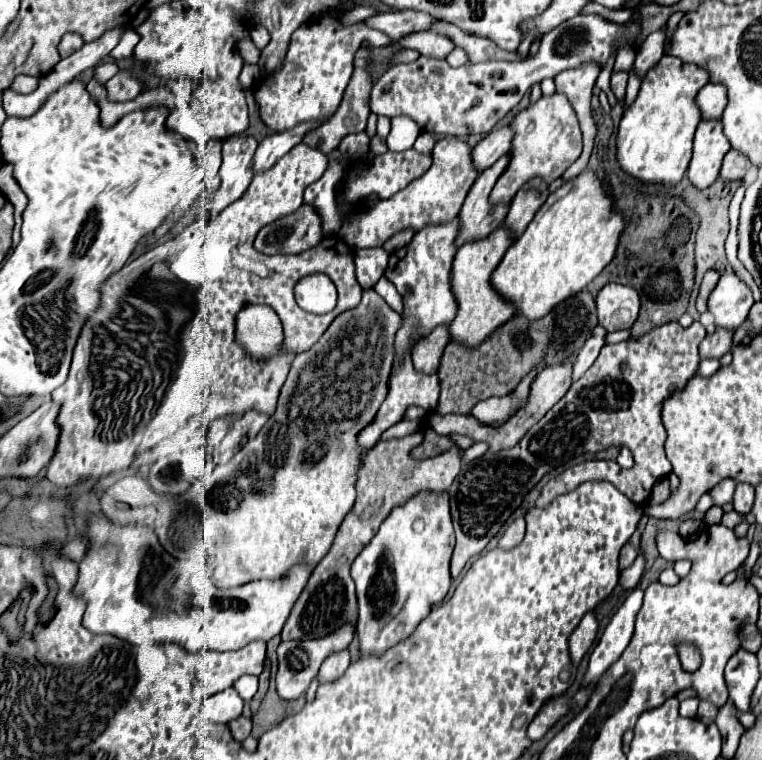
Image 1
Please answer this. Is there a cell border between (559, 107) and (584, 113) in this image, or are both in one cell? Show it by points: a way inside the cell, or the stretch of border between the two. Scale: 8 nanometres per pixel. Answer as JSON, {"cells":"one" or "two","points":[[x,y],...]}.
{"cells":"two","points":[[557,91],[569,98],[572,108],[576,111],[583,140],[582,153],[564,172],[562,177]]}

